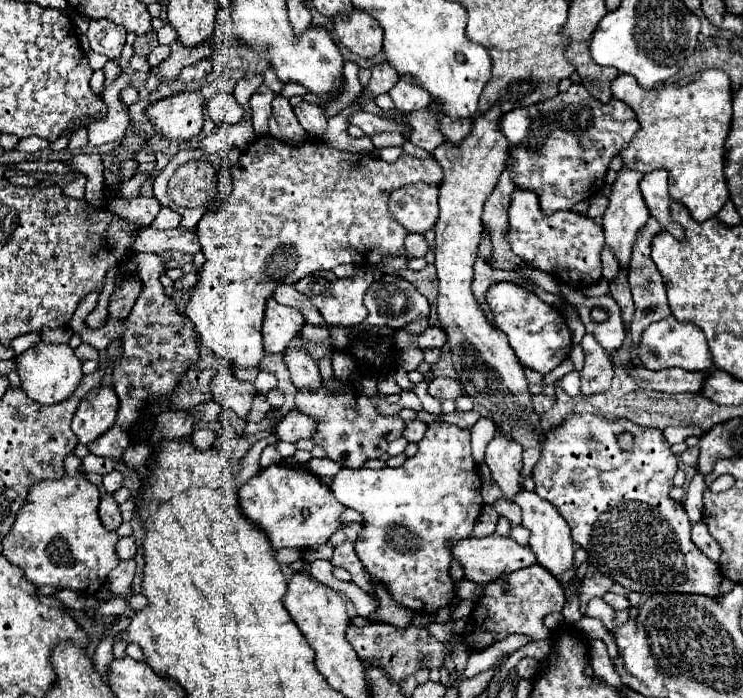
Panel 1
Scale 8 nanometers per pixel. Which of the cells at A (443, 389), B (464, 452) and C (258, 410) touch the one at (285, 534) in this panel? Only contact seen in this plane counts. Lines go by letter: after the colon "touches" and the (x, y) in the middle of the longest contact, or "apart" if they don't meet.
A: apart
B: touches (336, 498)
C: apart

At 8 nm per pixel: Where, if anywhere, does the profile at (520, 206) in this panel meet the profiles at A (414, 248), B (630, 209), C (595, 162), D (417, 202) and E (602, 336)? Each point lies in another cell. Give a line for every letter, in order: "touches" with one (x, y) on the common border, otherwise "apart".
A: apart
B: touches (603, 234)
C: touches (537, 202)
D: apart
E: touches (569, 286)

